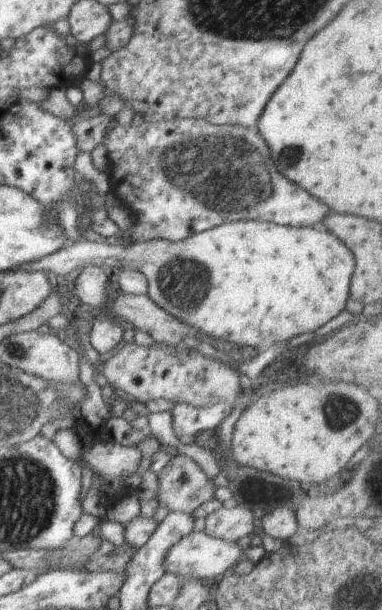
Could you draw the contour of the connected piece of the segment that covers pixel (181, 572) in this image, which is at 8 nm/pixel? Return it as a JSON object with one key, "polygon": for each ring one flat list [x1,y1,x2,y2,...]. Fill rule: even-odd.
{"polygon":[[193,531,186,535,183,539,173,544,169,551,165,551,165,573,173,573,173,575,182,578,201,579,202,582,212,581,217,575,227,572,227,569,234,568,237,561,249,559,254,564,268,555,263,546,241,547,238,542,223,541,223,539,215,539,209,537,204,531]]}

